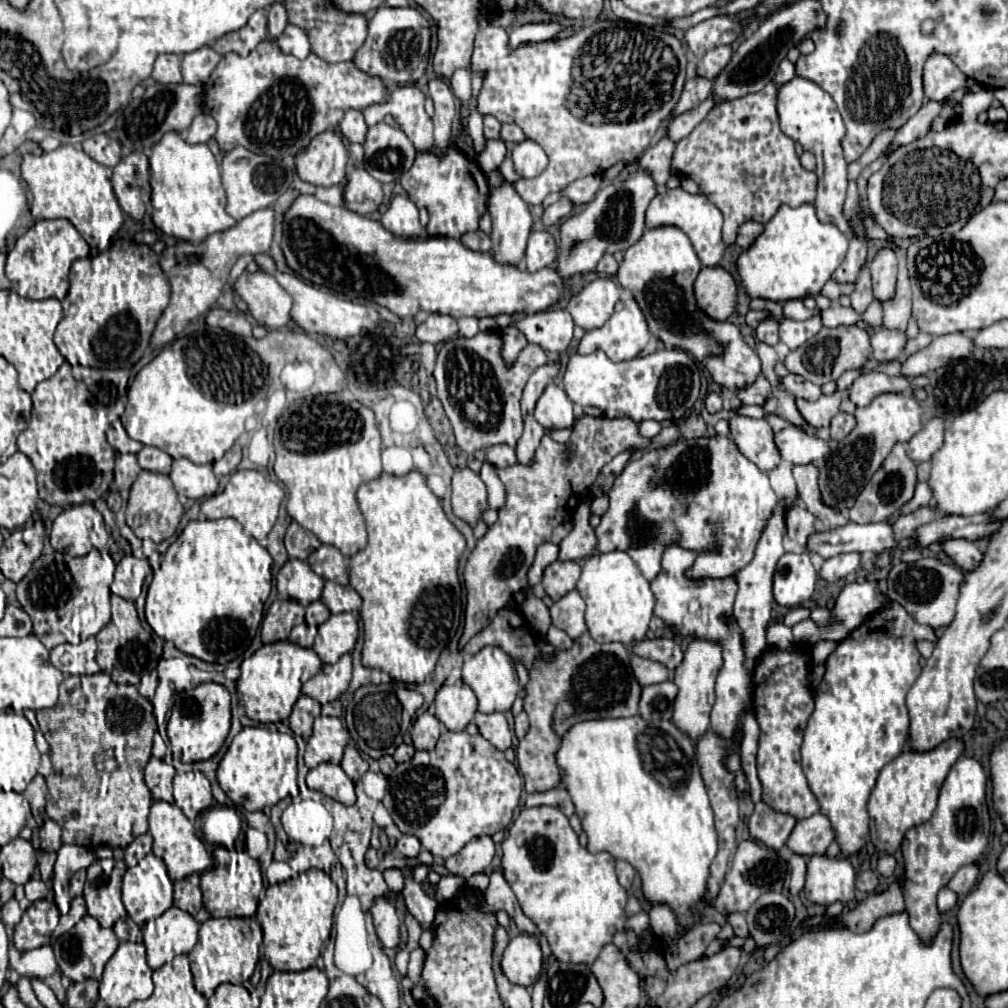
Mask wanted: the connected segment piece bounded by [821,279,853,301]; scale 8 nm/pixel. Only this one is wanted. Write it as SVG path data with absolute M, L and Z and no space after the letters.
M827 281L825 283L825 287L823 287L823 291L821 291L821 295L825 295L827 299L831 299L831 301L837 301L841 295L849 295L851 293L851 289L853 289L853 285L851 283L847 283L847 285L841 285L841 283L837 283L837 281Z

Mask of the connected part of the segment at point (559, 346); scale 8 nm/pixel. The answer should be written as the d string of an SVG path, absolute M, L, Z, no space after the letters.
M547 309L547 311L525 315L521 319L499 315L497 323L499 327L509 327L509 325L517 327L521 333L525 333L529 343L539 345L551 353L567 351L575 327L569 311L565 309Z

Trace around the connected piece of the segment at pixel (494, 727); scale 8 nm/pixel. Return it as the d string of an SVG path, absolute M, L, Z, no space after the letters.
M477 713L475 723L479 727L479 733L499 751L507 751L513 743L513 733L509 729L509 723L503 713Z

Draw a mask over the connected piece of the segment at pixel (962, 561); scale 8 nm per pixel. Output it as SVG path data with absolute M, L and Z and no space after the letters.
M945 541L941 547L965 571L975 571L983 561L983 553L971 541Z

